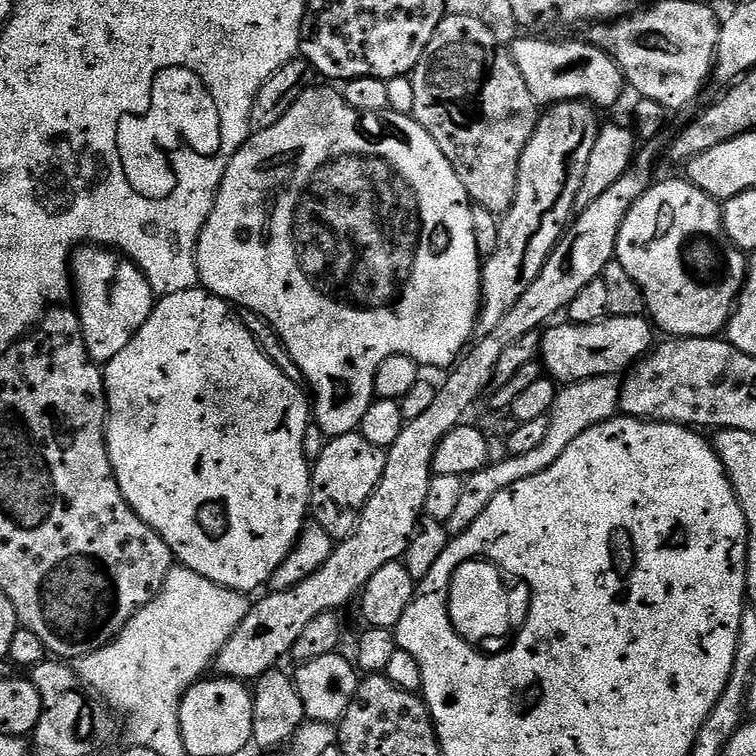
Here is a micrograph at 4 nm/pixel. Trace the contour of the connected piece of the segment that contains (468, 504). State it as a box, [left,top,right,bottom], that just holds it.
[446,376,621,536]

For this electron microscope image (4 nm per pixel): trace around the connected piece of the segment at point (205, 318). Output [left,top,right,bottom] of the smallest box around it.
[103,286,312,594]

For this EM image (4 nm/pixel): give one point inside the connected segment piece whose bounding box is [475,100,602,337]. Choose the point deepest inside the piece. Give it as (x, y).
(550, 172)

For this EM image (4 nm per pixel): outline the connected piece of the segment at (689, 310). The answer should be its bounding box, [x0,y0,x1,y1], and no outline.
[616,178,748,338]

